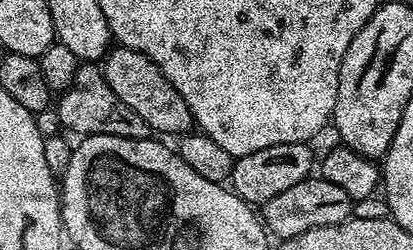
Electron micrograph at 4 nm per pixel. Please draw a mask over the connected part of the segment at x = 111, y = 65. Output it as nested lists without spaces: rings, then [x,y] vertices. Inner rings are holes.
[[[121,46],[111,47],[106,53],[100,64],[102,77],[112,86],[116,98],[121,98],[131,110],[136,110],[140,118],[155,133],[158,132],[178,132],[177,134],[186,134],[195,127],[194,115],[192,110],[188,110],[188,102],[180,98],[180,90],[164,78],[157,64],[152,62],[144,54],[140,54],[131,48]]]

